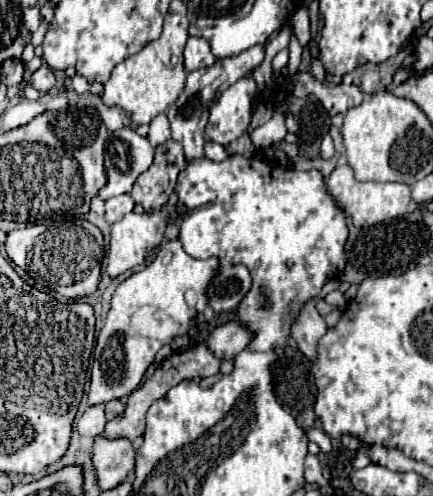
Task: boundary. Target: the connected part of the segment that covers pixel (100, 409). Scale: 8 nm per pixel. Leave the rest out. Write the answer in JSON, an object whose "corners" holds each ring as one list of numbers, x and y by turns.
{"corners":[[94,405,84,411,84,415,78,421,78,433,86,437,96,437,104,431,106,417,104,417,104,405]]}

